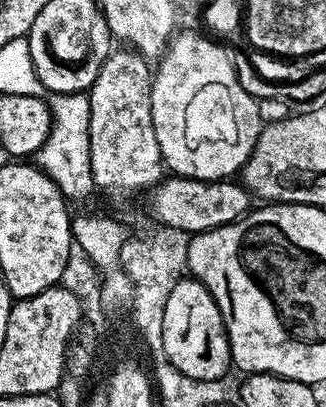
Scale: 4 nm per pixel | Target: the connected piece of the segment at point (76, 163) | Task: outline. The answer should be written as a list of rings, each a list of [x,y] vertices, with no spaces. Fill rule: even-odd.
[[[85,93],[55,94],[49,103],[54,125],[50,127],[48,140],[38,150],[36,165],[57,184],[67,200],[82,202],[96,194],[90,171],[90,99]]]

